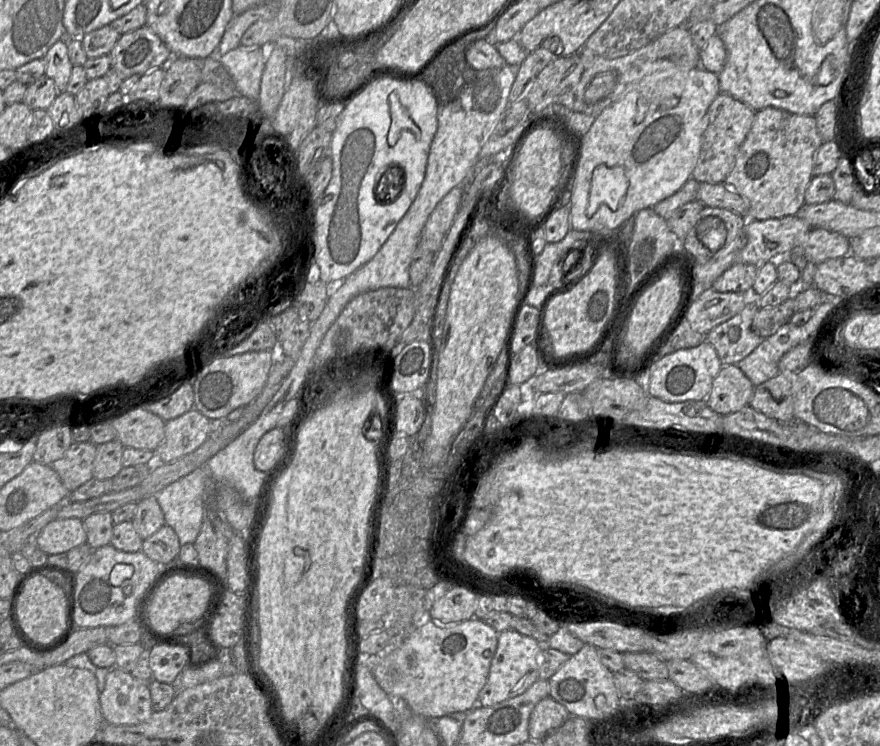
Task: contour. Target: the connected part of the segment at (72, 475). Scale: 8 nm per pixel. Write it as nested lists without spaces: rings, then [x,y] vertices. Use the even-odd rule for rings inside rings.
[[[73,442],[64,455],[50,466],[69,492],[93,478],[97,446],[92,442]]]

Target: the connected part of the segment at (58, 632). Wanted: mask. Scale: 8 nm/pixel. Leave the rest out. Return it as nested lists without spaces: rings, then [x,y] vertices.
[[[43,575],[31,577],[17,601],[17,615],[23,631],[38,644],[58,639],[66,630],[66,599],[62,588]]]

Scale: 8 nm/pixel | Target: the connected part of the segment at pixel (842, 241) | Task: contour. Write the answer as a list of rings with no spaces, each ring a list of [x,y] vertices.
[[[812,228],[798,248],[803,250],[808,261],[820,264],[849,254],[850,239],[837,232]]]

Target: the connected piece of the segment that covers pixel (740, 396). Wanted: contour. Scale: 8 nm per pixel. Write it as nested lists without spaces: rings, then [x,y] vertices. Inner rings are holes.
[[[737,364],[723,365],[713,380],[707,405],[721,415],[737,412],[750,404],[754,385]]]

